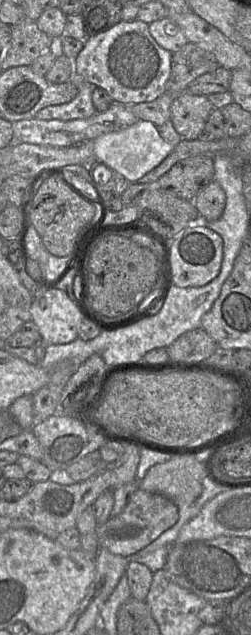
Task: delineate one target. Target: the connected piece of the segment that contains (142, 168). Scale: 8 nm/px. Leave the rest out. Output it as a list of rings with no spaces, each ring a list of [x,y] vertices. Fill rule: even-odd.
[[[138,120],[123,130],[103,134],[93,141],[97,161],[115,170],[130,182],[137,182],[156,168],[174,147],[160,136],[152,122],[144,120]]]

